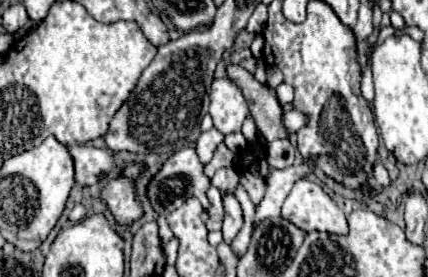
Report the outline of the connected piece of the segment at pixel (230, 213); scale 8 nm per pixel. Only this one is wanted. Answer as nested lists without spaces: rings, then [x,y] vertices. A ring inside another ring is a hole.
[[[227,195],[223,199],[223,207],[225,207],[223,241],[231,243],[243,225],[243,213],[241,213],[241,207],[239,207],[239,201],[235,199],[235,195]]]

